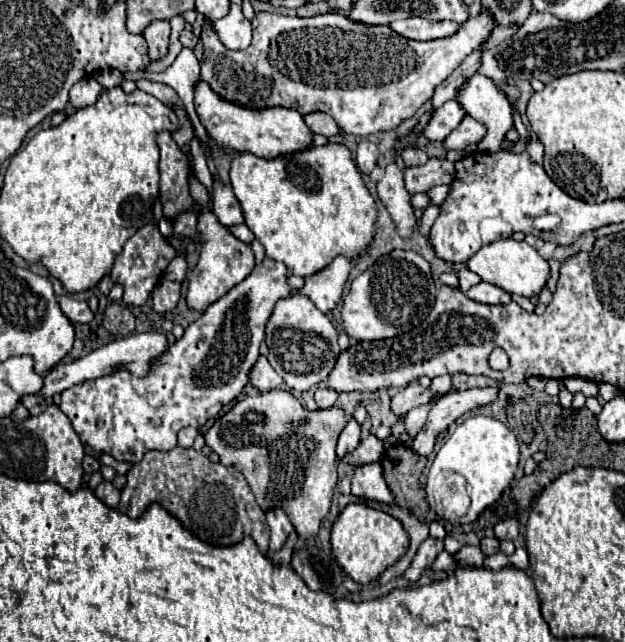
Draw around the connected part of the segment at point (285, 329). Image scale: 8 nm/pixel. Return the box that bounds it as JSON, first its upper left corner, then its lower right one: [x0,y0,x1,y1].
[266,292,338,392]

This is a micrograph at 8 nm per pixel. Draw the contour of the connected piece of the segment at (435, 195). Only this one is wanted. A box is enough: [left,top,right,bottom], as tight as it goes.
[428,186,450,206]

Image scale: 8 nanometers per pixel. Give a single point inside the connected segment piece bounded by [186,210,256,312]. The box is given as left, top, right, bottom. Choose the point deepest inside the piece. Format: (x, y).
(224, 261)

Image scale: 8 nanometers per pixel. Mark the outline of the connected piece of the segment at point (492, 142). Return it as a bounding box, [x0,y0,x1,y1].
[458,74,514,152]

